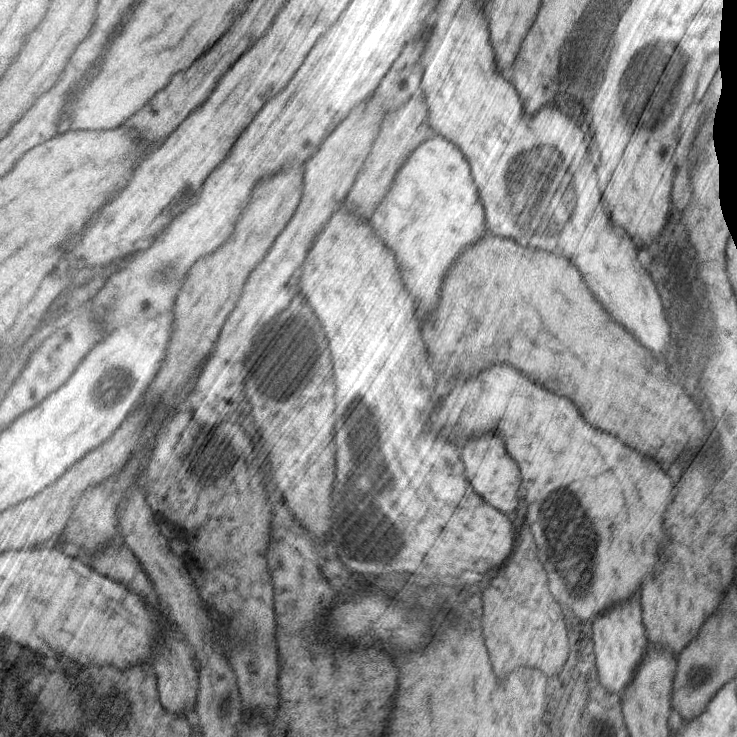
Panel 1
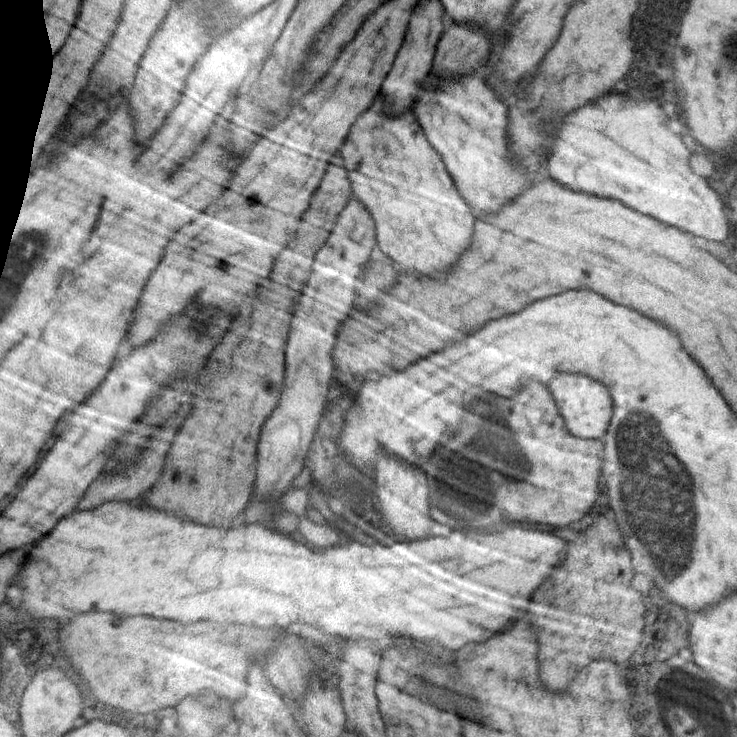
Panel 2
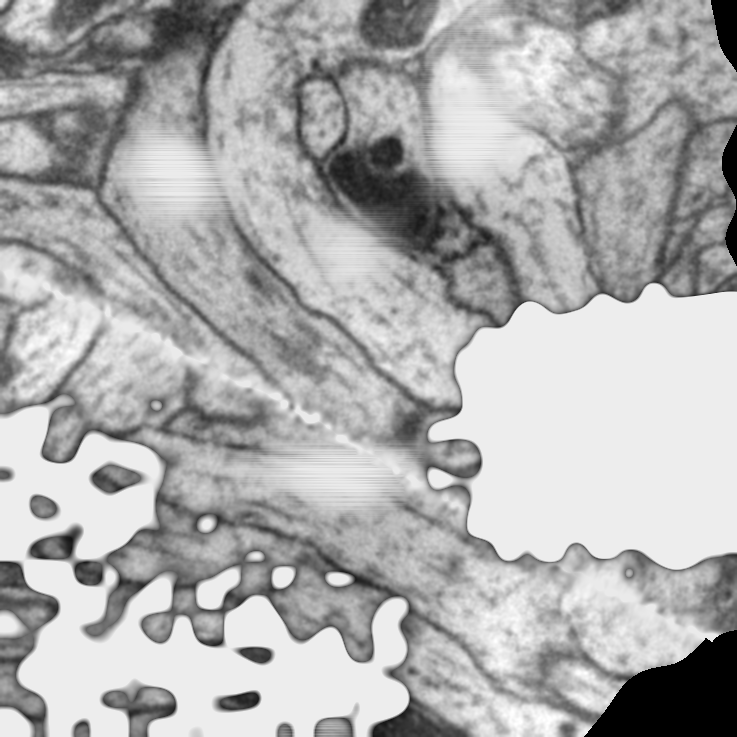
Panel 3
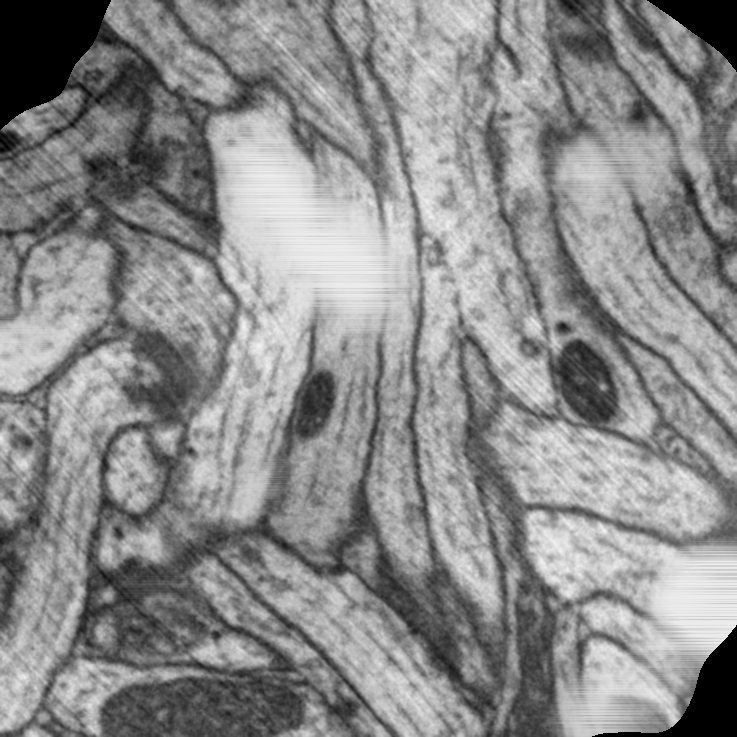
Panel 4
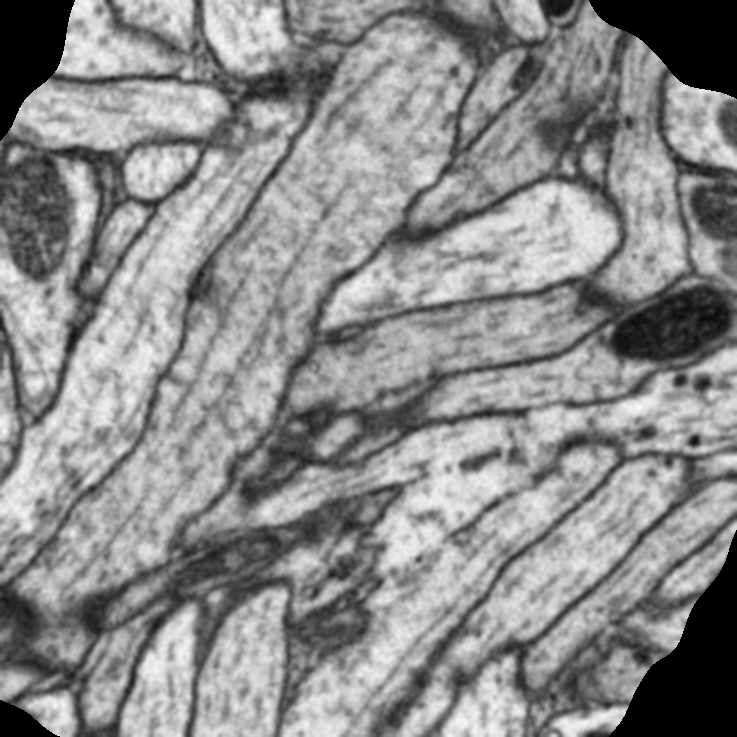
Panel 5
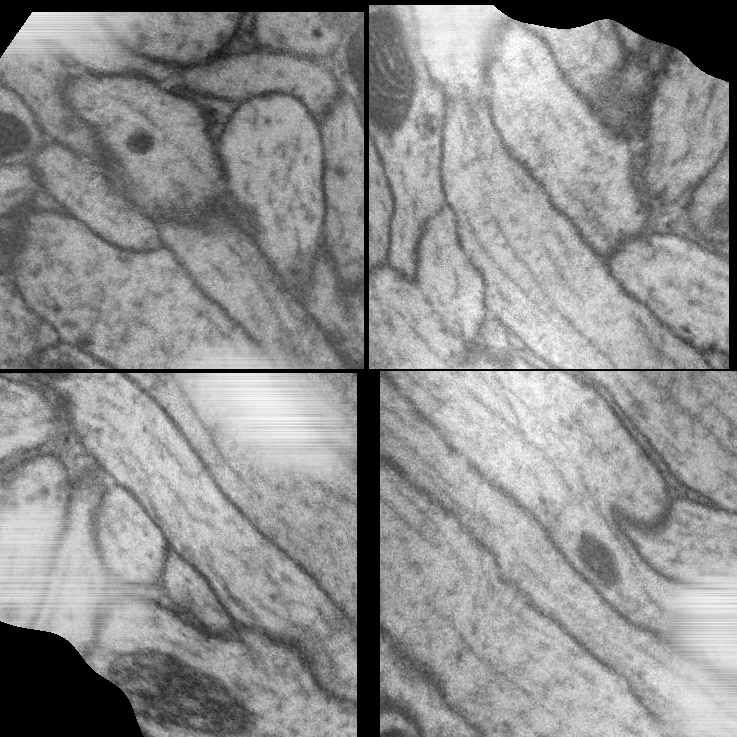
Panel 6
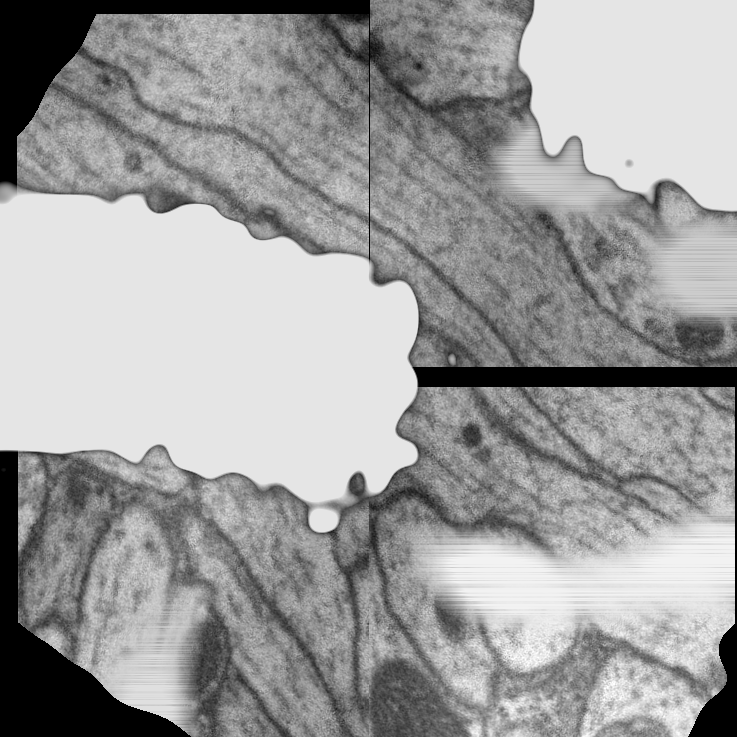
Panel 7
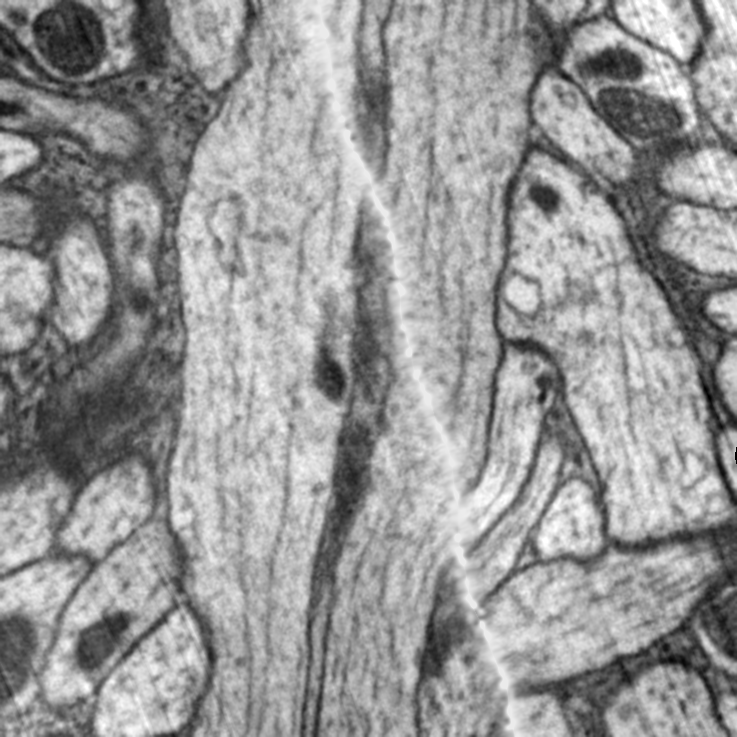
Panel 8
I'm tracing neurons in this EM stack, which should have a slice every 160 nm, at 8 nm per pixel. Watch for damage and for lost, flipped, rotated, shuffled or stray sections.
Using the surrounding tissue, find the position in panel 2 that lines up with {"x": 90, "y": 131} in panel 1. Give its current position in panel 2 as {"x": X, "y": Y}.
{"x": 158, "y": 86}

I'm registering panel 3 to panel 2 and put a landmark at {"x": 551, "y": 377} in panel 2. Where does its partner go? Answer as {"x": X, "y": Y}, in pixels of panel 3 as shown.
{"x": 295, "y": 170}

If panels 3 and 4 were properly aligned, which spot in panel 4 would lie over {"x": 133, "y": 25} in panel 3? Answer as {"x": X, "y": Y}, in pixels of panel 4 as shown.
{"x": 214, "y": 653}

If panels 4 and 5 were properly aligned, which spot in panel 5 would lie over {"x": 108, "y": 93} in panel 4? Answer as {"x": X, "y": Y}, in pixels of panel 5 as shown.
{"x": 563, "y": 91}

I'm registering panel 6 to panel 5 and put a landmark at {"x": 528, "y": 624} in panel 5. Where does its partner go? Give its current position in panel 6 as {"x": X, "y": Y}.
{"x": 658, "y": 236}

